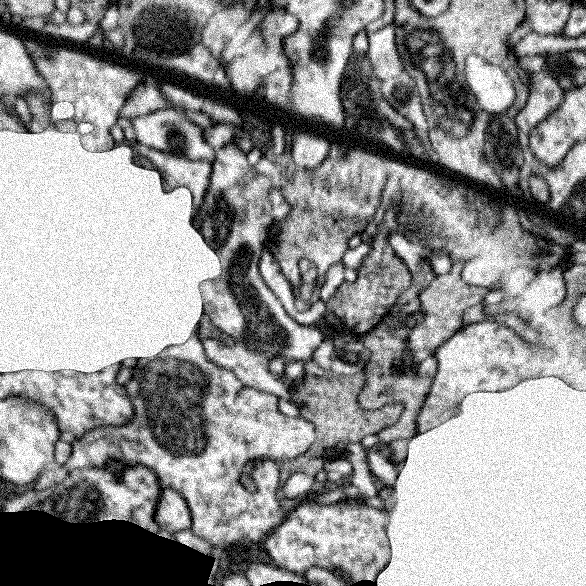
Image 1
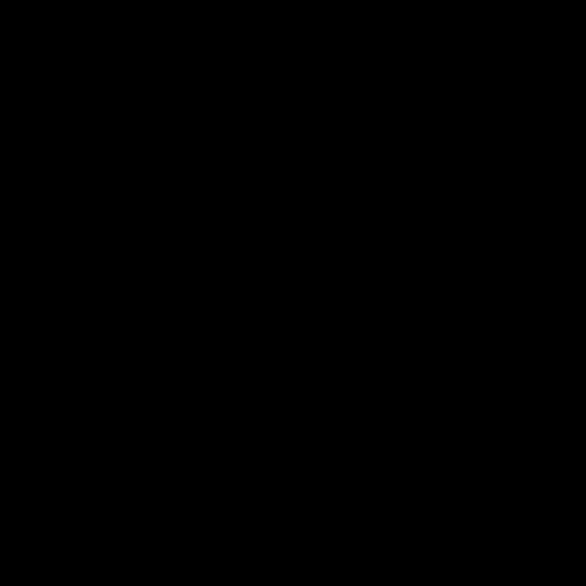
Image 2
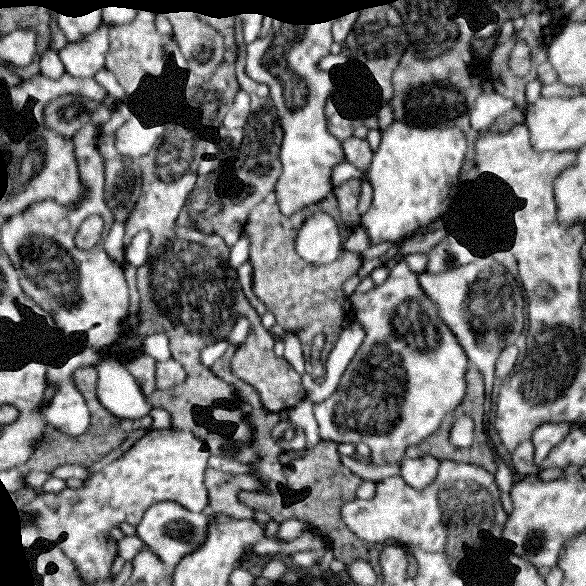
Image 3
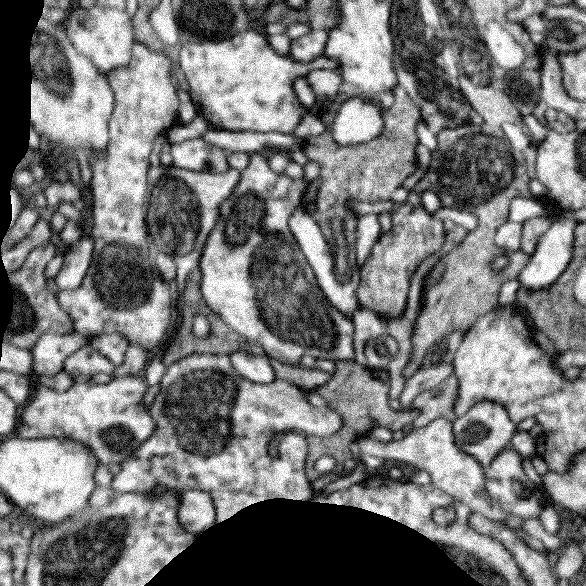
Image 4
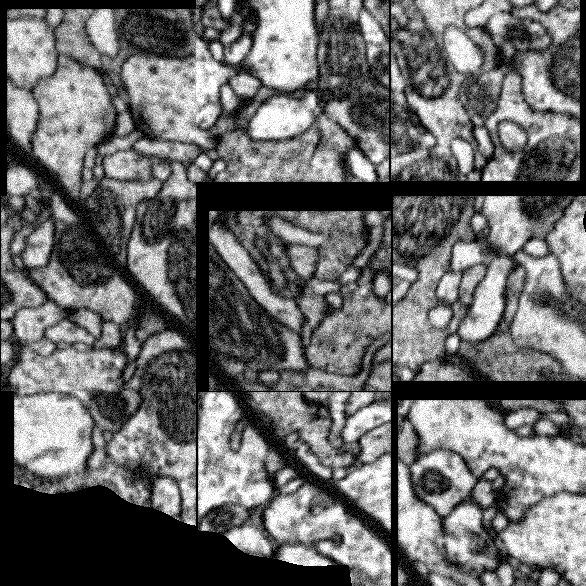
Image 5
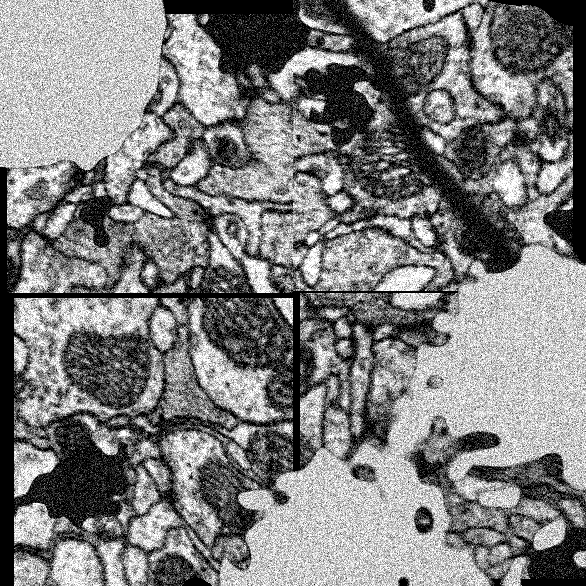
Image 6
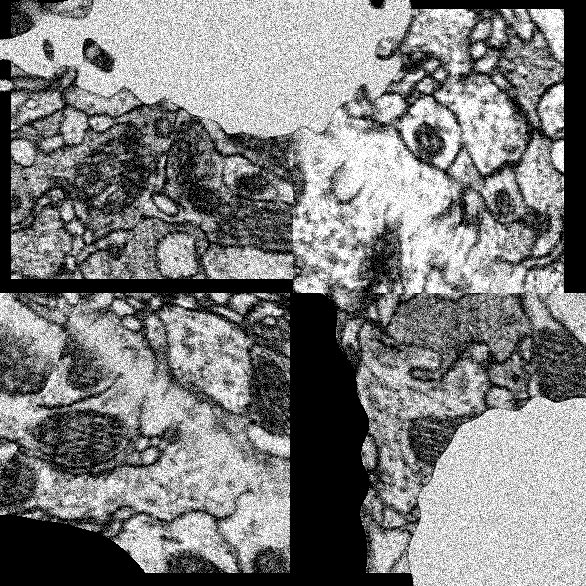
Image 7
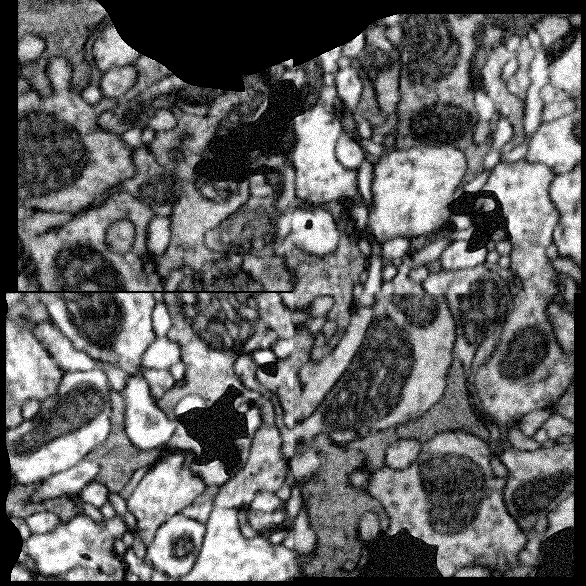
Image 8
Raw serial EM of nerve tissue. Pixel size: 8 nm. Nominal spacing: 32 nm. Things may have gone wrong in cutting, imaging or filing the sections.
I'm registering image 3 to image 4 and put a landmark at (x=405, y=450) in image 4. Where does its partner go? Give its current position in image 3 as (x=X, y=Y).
(x=263, y=545)

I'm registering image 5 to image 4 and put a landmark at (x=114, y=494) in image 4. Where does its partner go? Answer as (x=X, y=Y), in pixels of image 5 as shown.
(x=105, y=460)

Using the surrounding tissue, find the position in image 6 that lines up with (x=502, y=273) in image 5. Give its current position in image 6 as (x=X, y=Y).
(x=343, y=58)

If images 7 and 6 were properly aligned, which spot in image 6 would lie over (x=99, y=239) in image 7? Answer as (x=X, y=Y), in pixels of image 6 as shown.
(x=360, y=224)

